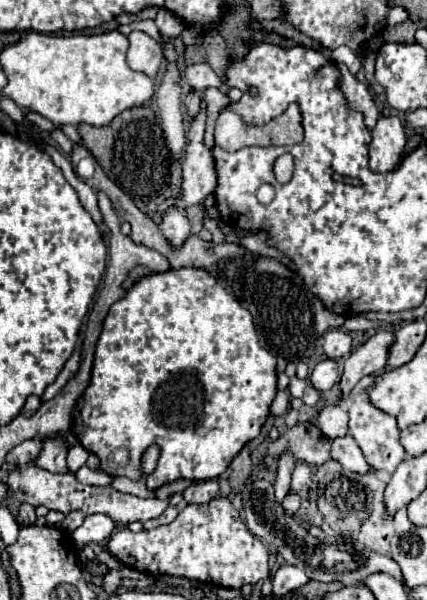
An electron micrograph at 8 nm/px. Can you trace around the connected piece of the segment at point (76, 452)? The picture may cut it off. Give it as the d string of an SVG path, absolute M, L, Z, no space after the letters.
M75 444L75 446L69 450L69 454L67 454L67 466L69 466L69 472L77 472L81 466L85 466L87 456L89 456L89 452L87 452L81 444Z

